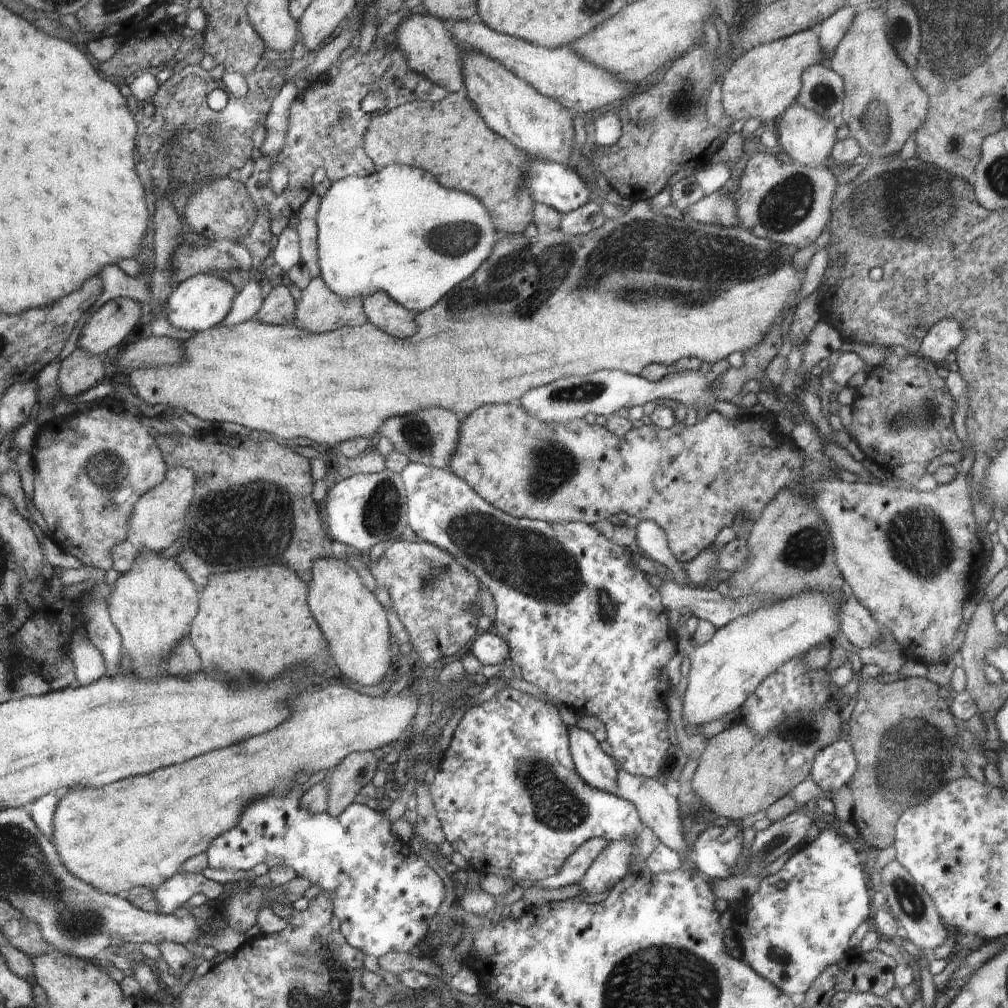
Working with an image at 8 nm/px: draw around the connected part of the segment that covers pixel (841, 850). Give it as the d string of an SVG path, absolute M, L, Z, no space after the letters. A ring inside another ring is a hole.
M836 828L820 831L818 838L810 844L802 844L776 874L760 879L758 890L748 898L746 920L735 927L742 960L789 997L807 993L827 968L841 961L848 953L848 938L868 918L871 903L864 884L862 862L852 844L848 844L844 836L838 836L839 833ZM781 880L787 881L784 890L777 887Z

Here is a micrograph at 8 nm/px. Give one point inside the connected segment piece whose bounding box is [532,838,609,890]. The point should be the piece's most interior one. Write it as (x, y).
(573, 871)

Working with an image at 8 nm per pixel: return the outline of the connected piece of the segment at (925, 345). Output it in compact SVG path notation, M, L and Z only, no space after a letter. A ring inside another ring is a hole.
M942 320L934 324L923 337L918 354L936 363L946 359L952 351L958 351L964 341L958 322Z

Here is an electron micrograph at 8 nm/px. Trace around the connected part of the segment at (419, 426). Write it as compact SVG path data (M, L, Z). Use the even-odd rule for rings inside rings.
M444 408L418 410L414 414L404 414L390 418L381 430L394 445L394 449L408 458L409 462L430 466L436 469L448 469L461 440L461 423L457 414Z

